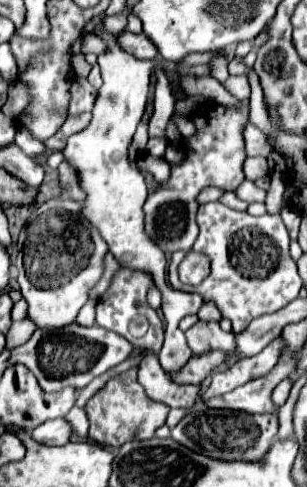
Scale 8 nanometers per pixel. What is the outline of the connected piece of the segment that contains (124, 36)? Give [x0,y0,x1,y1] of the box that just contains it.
[118,30,158,60]

